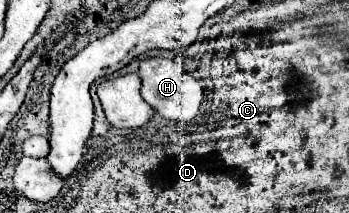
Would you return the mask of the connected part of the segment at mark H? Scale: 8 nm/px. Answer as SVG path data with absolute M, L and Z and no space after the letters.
M168 58L142 60L138 74L142 78L142 98L154 108L156 114L160 114L166 120L180 120L180 122L190 122L198 116L204 90L200 82L194 80L178 62Z

